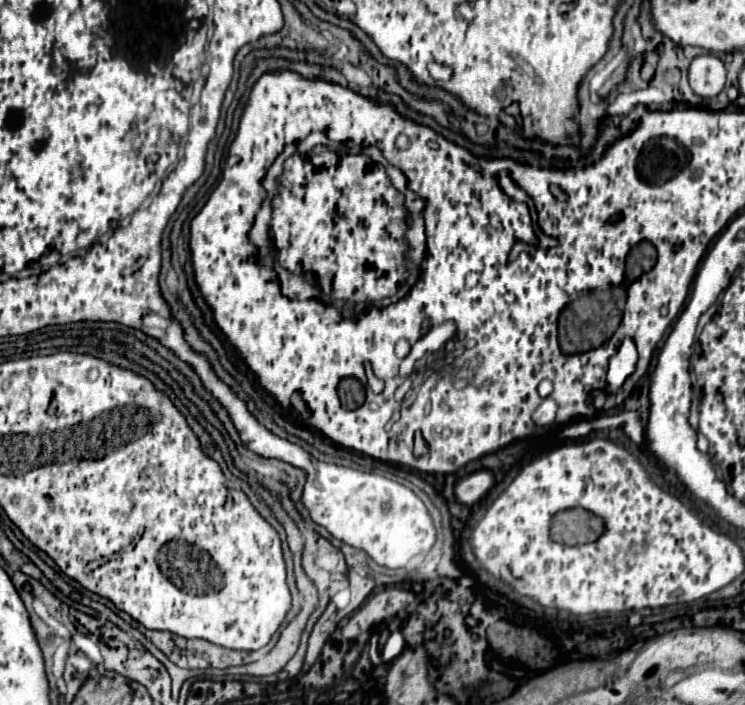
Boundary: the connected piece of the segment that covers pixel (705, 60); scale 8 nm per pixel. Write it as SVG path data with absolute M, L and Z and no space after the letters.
M699 55L689 65L689 83L699 97L717 97L725 83L725 67L717 55Z

